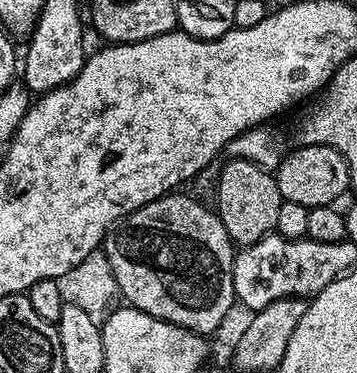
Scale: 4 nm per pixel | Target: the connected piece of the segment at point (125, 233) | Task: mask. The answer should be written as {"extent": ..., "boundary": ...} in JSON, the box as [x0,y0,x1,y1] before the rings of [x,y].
{"extent":[102,194,237,334],"boundary":[[[165,194],[128,213],[105,235],[102,249],[117,280],[119,295],[128,299],[125,301],[131,307],[168,324],[177,324],[179,328],[209,334],[227,318],[232,304],[237,303],[232,273],[234,245],[226,234],[226,226],[222,226],[219,216],[209,205],[207,208],[199,204],[192,196],[176,195],[180,194]]]}

